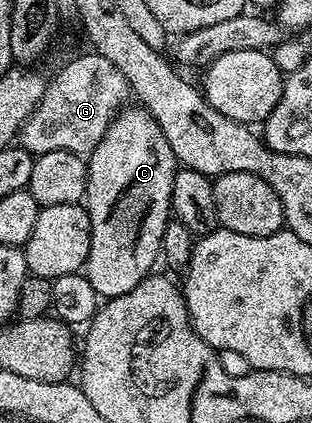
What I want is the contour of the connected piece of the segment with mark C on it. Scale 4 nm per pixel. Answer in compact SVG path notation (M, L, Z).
M141 107L130 108L123 108L114 118L104 139L100 139L100 143L88 154L86 161L84 204L92 223L92 240L82 271L94 293L102 299L127 294L151 274L151 268L161 254L165 227L172 220L170 200L176 172L174 152L172 147L168 147L168 139L164 139L160 127L150 118L150 114Z

